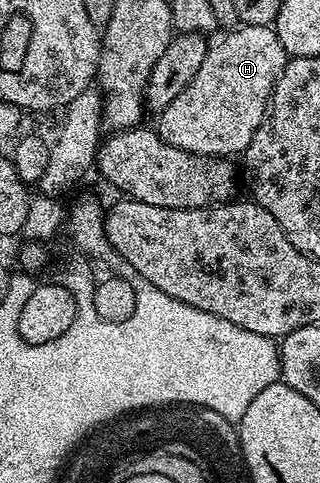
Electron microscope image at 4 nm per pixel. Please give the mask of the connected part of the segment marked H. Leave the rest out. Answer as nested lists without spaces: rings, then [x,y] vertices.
[[[243,25],[229,30],[216,45],[209,46],[207,55],[200,66],[200,70],[196,73],[193,81],[176,97],[172,99],[172,103],[165,108],[165,111],[158,115],[156,124],[156,132],[162,141],[168,143],[169,146],[178,147],[181,150],[188,151],[192,154],[207,154],[209,157],[232,157],[232,154],[243,154],[248,147],[248,143],[252,141],[256,129],[263,121],[263,115],[268,111],[271,91],[274,90],[276,82],[279,81],[283,69],[289,61],[289,54],[284,51],[283,44],[280,43],[279,36],[276,35],[273,26],[269,25]]]

